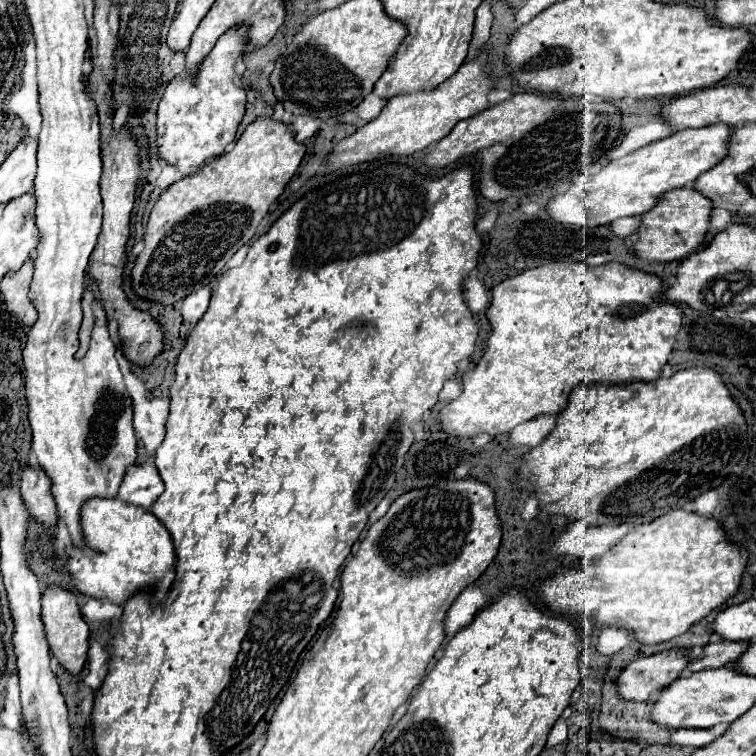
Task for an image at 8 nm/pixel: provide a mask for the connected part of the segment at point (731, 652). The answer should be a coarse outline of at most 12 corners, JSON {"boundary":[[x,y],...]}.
{"boundary":[[710,642],[686,666],[700,672],[734,664],[748,642]]}

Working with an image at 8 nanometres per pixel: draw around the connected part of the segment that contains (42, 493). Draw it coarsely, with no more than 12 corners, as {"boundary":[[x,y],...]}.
{"boundary":[[36,464],[22,466],[20,492],[30,514],[52,536],[56,502],[50,478]]}

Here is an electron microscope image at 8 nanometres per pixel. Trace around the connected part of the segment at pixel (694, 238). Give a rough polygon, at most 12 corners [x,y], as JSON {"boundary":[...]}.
{"boundary":[[694,188],[662,194],[638,228],[640,260],[692,254],[712,202]]}

